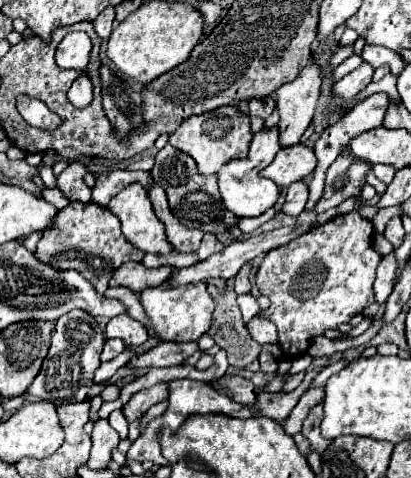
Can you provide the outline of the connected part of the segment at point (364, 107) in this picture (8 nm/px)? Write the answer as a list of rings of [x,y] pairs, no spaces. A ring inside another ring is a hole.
[[[374,93],[374,95],[366,97],[364,101],[356,103],[340,121],[336,121],[332,127],[328,127],[328,129],[320,135],[320,139],[318,139],[316,145],[314,145],[314,149],[316,149],[314,153],[316,153],[316,157],[318,157],[318,165],[316,165],[316,171],[314,171],[312,181],[310,181],[310,197],[308,197],[308,203],[306,203],[306,209],[304,209],[304,211],[312,213],[312,211],[316,209],[316,205],[318,205],[322,193],[324,193],[326,169],[328,169],[328,167],[332,165],[332,161],[340,155],[340,145],[348,145],[348,141],[350,141],[352,137],[356,137],[358,133],[362,133],[362,131],[380,127],[382,121],[384,121],[384,113],[386,113],[386,109],[388,109],[388,101],[390,101],[388,93]]]

